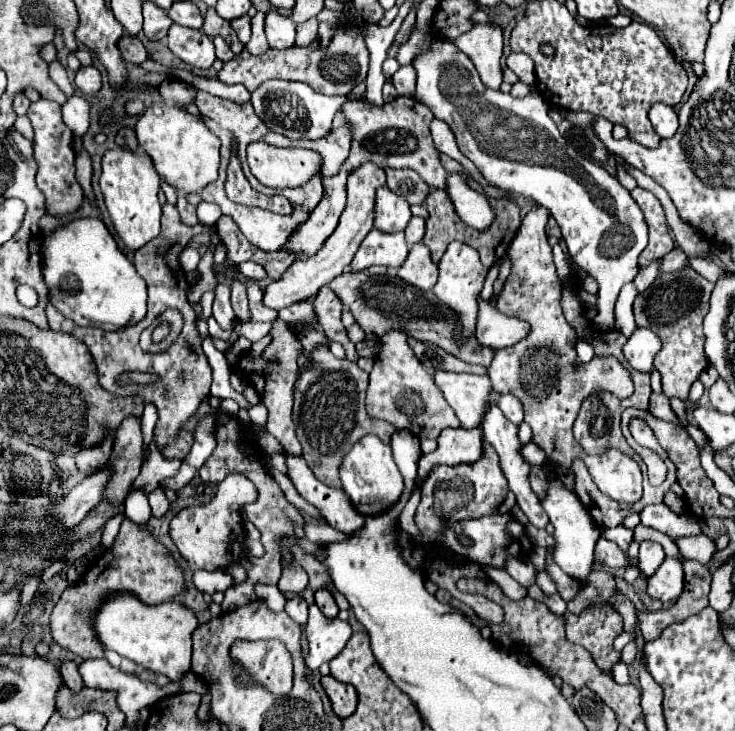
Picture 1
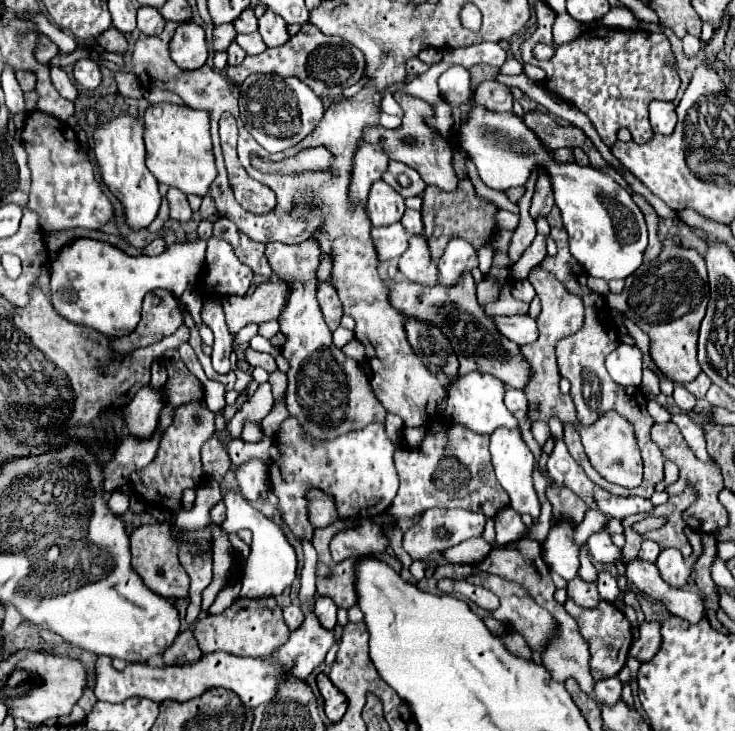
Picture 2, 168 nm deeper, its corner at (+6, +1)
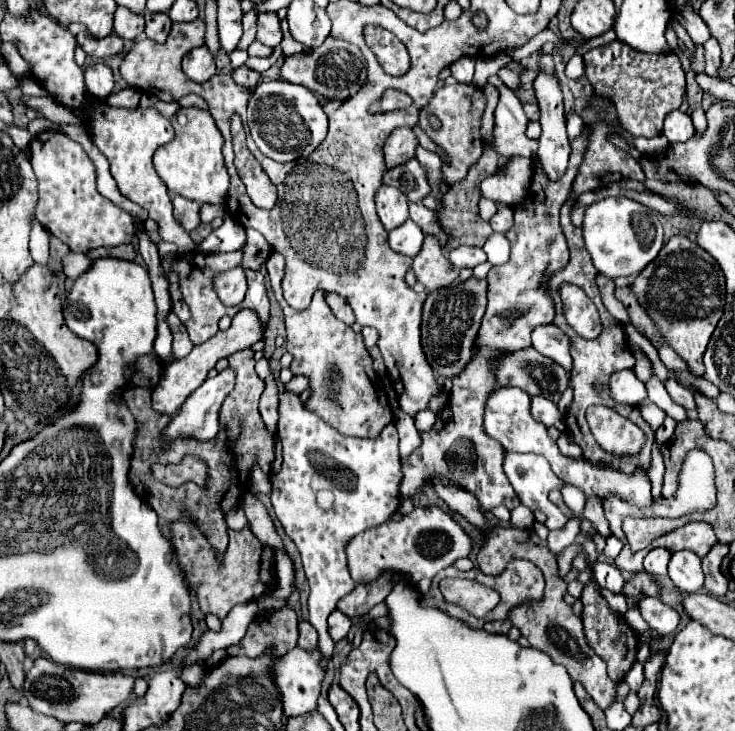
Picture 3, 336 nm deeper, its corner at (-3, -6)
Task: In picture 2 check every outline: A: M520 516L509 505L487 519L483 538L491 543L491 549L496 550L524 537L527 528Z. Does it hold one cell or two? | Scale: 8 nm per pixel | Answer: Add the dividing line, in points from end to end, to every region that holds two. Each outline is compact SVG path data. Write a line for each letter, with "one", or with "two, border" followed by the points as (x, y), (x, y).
A: two, border (493, 517), (494, 537), (502, 545)

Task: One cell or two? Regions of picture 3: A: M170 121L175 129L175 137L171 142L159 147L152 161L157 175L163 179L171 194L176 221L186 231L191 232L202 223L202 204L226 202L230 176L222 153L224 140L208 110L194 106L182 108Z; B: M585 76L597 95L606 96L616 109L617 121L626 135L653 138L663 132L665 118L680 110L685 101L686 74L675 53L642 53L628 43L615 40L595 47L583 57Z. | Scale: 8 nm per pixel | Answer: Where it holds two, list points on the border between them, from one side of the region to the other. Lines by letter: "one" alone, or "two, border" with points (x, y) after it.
A: two, border (171, 195), (179, 194), (201, 204)
B: one

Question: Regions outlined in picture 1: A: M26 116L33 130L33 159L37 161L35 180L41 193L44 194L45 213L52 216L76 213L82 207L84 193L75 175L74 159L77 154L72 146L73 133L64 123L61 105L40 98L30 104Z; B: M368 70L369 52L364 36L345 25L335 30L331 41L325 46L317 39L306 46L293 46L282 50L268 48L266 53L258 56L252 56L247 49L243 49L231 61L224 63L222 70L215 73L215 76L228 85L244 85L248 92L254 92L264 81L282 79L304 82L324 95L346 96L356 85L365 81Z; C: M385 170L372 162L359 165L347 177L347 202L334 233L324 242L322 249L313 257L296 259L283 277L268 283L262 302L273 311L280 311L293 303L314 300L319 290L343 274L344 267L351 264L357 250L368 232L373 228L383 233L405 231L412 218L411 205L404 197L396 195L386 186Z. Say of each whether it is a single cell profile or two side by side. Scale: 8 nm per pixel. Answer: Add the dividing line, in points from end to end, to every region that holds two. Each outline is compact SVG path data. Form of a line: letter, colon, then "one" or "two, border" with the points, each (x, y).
A: one
B: one
C: two, border (385, 186), (380, 186), (374, 194), (373, 227)

